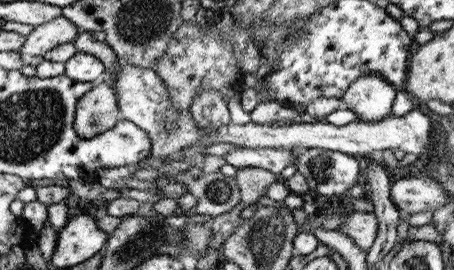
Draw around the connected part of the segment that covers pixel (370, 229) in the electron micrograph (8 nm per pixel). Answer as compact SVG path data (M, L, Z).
M355 211L341 222L339 230L349 235L362 250L369 249L379 233L379 220L373 212Z

